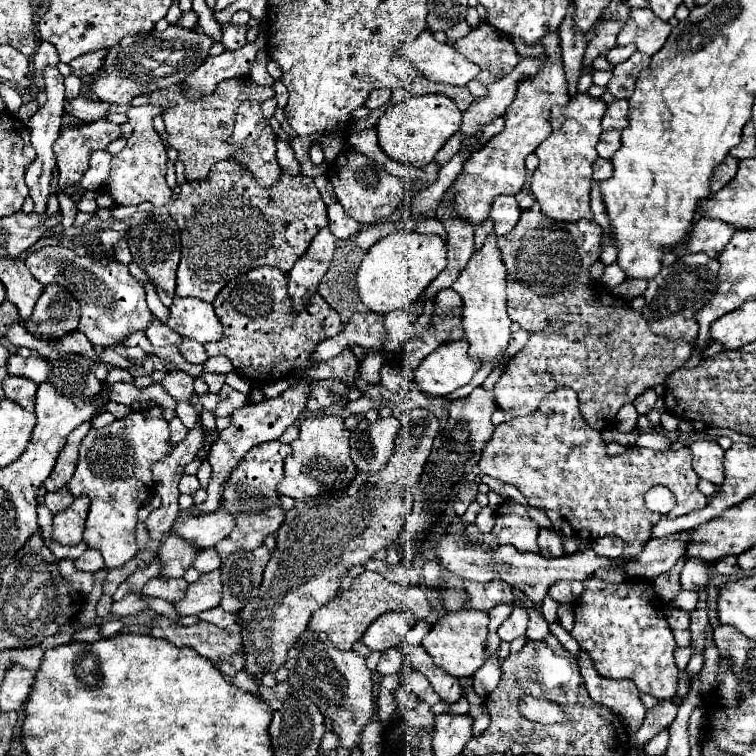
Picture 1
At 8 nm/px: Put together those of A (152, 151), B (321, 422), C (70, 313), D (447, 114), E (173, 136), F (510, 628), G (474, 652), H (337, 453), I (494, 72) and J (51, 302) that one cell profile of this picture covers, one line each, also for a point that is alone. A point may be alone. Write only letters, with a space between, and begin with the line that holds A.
A
B H
C J
D
E
F
G
I

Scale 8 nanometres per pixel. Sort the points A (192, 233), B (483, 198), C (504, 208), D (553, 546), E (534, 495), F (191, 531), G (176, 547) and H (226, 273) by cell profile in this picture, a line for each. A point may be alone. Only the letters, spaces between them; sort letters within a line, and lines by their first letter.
A H
B
C
D
E
F
G

